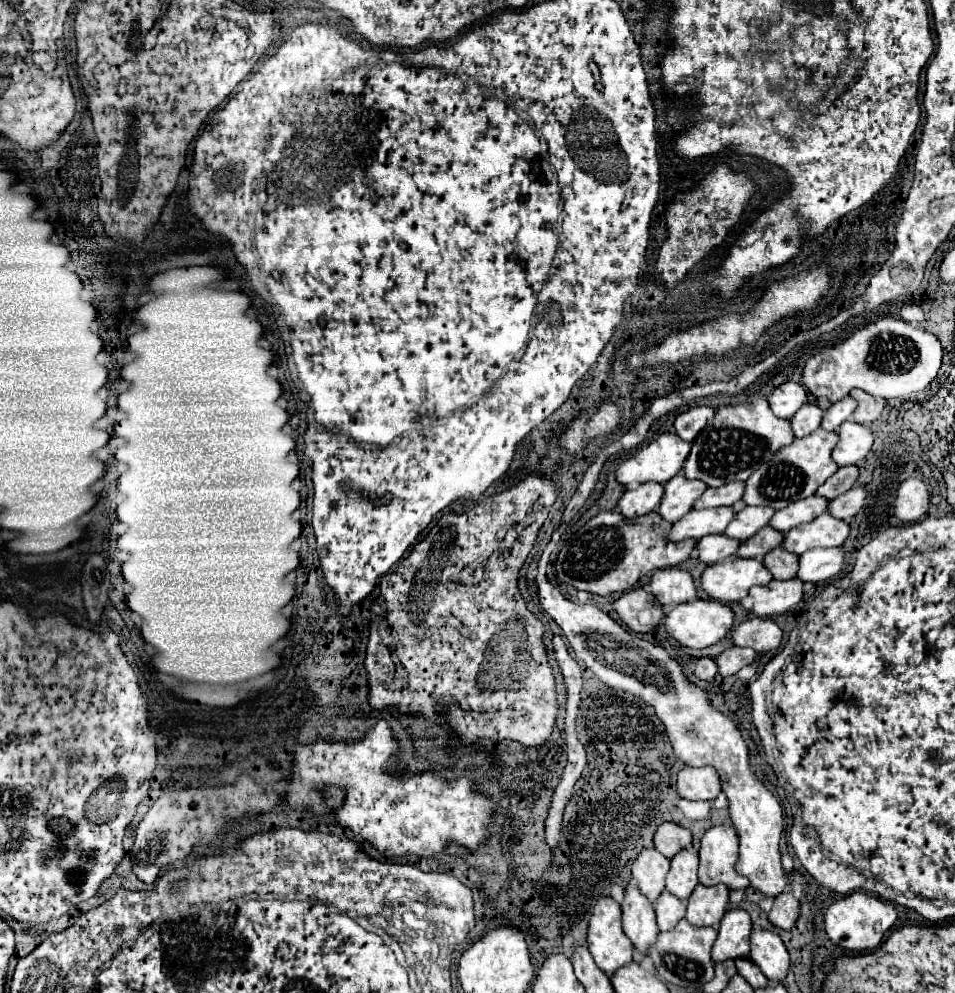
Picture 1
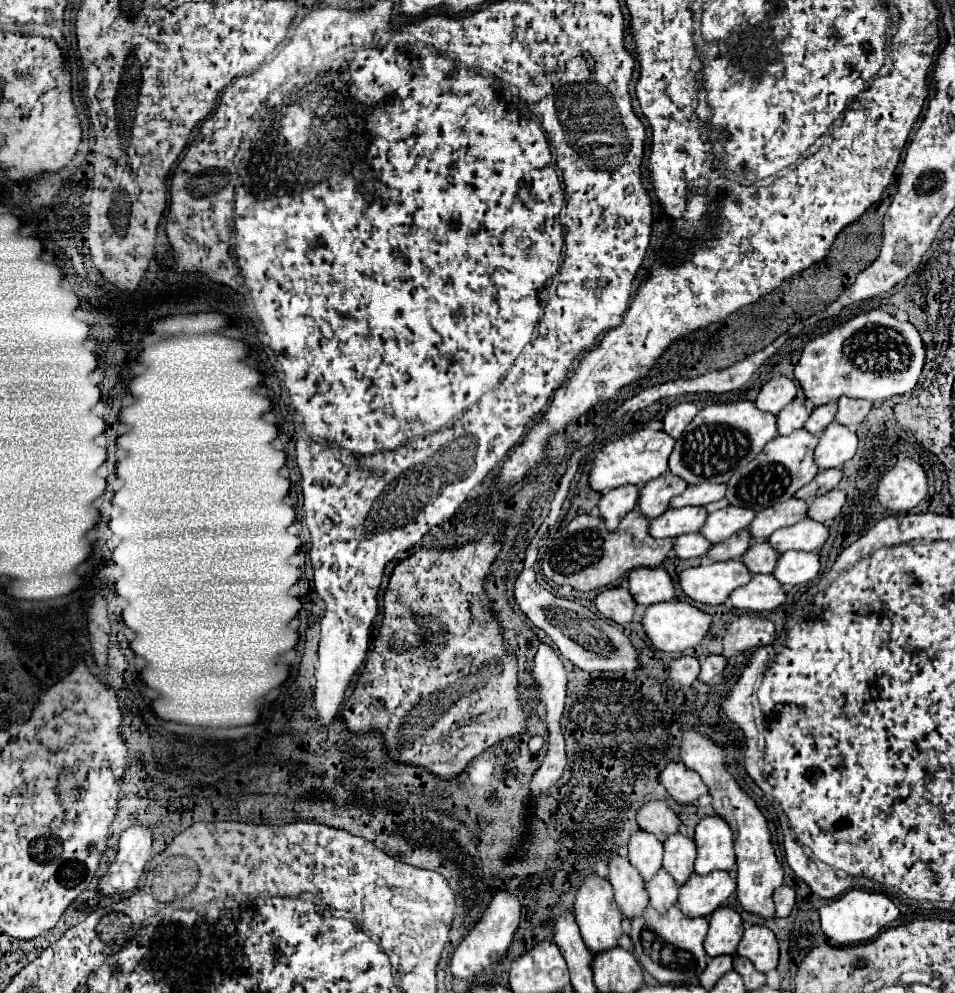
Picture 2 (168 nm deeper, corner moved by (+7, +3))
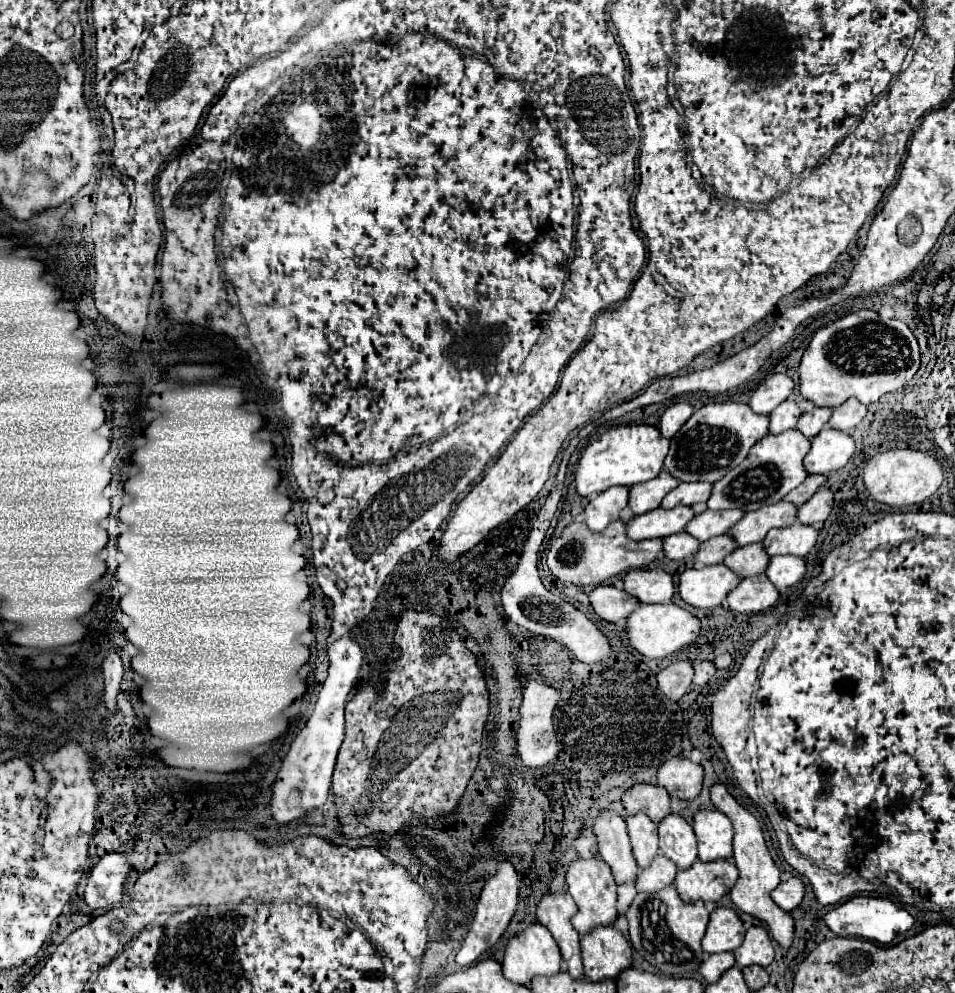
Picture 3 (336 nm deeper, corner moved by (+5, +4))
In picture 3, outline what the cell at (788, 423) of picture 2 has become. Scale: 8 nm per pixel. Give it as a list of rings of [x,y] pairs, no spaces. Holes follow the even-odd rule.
[[[786,399],[770,415],[770,433],[776,435],[776,433],[784,433],[788,429],[794,429],[798,419],[800,419],[800,415],[802,415],[802,411],[796,405],[796,401],[794,399]]]

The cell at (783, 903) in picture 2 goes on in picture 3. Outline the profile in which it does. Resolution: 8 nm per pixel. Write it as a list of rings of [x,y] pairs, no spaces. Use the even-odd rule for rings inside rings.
[[[792,877],[788,881],[782,881],[774,891],[772,891],[772,899],[778,907],[782,907],[784,911],[792,911],[800,905],[804,897],[804,883],[798,877]]]

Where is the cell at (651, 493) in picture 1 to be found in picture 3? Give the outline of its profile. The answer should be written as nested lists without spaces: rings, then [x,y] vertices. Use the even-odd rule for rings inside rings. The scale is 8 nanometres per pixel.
[[[622,485],[602,491],[586,507],[586,525],[592,531],[606,529],[608,523],[620,517],[620,511],[628,505],[628,499],[630,499],[630,489]]]

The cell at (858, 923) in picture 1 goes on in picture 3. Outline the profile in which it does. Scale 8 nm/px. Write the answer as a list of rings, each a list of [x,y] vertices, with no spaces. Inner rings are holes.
[[[856,895],[832,911],[824,915],[824,921],[830,931],[834,931],[840,937],[864,937],[870,941],[876,941],[880,945],[892,943],[900,933],[908,931],[914,925],[912,915],[906,909],[896,907],[890,899],[886,897],[866,897],[866,895]]]

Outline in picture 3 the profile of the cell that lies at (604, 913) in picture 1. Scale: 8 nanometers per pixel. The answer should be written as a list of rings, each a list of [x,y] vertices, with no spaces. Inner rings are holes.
[[[576,859],[570,863],[566,873],[568,893],[578,905],[578,913],[572,917],[572,925],[580,935],[590,933],[596,927],[608,927],[616,921],[616,885],[610,867],[602,859]]]

